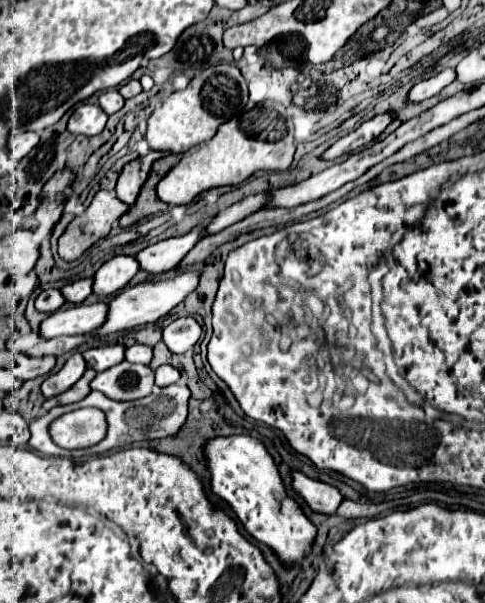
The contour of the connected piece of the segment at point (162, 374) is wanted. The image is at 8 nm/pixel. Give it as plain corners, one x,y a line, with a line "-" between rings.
161,365
157,371
155,371
155,385
159,387
167,387
167,385
173,385
181,379
181,373
177,367
173,365

